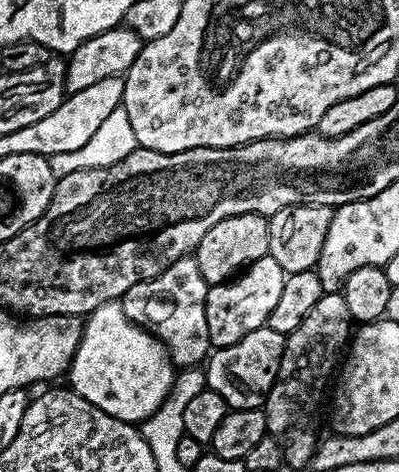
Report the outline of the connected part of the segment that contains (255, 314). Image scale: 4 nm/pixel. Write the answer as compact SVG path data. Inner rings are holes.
M268 254L247 265L226 284L213 284L208 287L205 322L209 326L212 349L233 346L233 342L241 342L245 334L266 325L269 314L273 314L277 298L281 298L284 275L281 266L277 266L274 258Z

